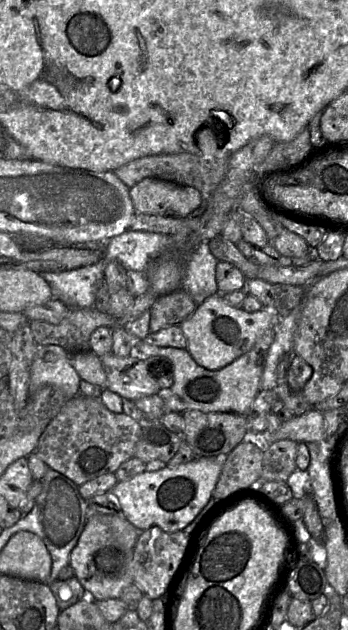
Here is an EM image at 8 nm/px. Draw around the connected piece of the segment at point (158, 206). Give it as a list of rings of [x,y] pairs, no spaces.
[[[144,178],[132,188],[130,197],[136,213],[188,217],[203,203],[194,187],[157,178]]]

